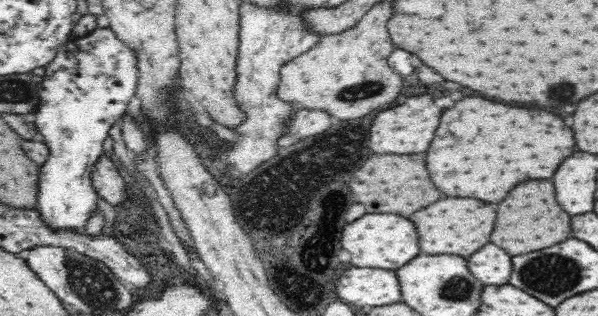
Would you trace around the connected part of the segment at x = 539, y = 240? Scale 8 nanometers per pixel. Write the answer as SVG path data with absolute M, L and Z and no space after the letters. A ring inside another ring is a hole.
M525 181L513 187L513 191L495 207L495 211L497 223L491 233L491 243L505 249L511 257L529 251L539 251L551 247L555 241L565 241L571 237L569 215L565 215L557 205L551 181ZM561 215L565 219L561 219Z

